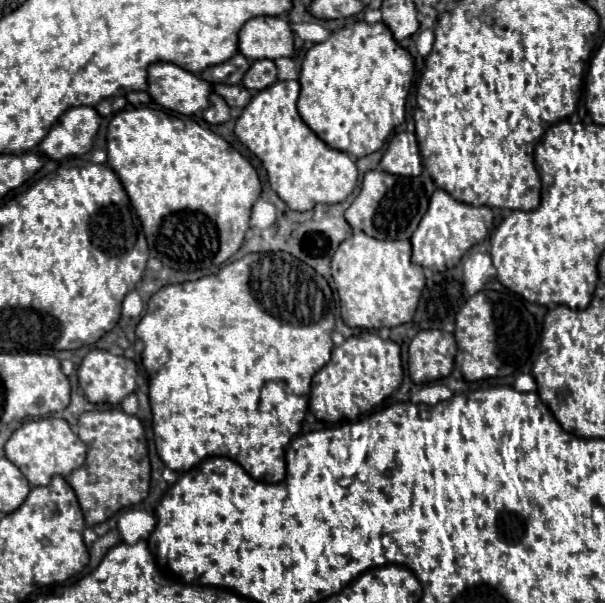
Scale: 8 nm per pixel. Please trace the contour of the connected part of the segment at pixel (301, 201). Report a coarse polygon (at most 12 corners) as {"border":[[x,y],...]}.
{"border":[[300,84],[256,92],[234,126],[290,210],[344,202],[354,160],[296,110]]}

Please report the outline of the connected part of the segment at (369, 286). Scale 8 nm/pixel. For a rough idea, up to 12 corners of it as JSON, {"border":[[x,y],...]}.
{"border":[[364,232],[332,258],[350,328],[414,318],[424,272],[408,240]]}

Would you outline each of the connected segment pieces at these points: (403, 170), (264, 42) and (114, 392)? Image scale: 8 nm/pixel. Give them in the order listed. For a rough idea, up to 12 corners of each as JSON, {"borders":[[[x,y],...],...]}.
{"borders":[[[394,134],[380,168],[419,176],[423,166],[415,134]],[[284,18],[244,24],[238,48],[248,60],[294,54]],[[90,350],[78,382],[90,402],[136,390],[134,360]]]}

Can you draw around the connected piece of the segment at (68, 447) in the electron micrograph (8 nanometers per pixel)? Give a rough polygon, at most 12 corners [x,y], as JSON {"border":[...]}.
{"border":[[62,418],[24,422],[4,446],[32,486],[68,476],[86,444]]}

